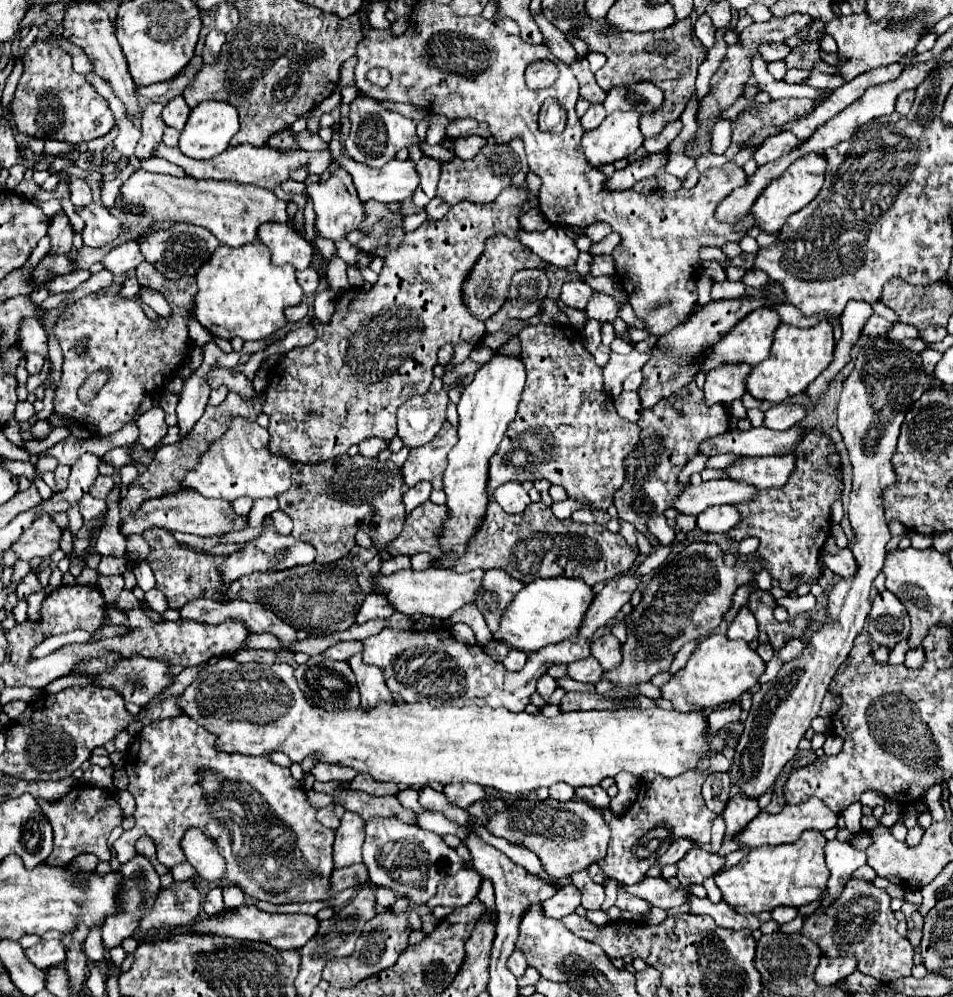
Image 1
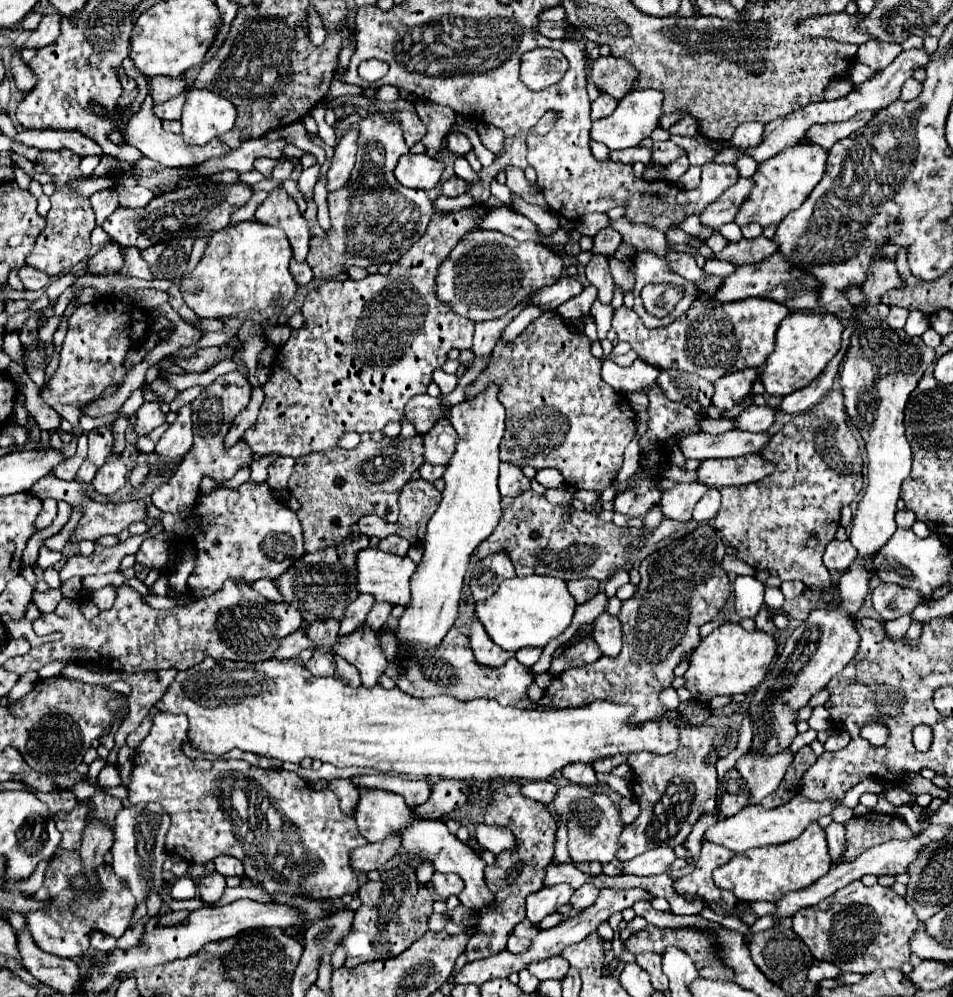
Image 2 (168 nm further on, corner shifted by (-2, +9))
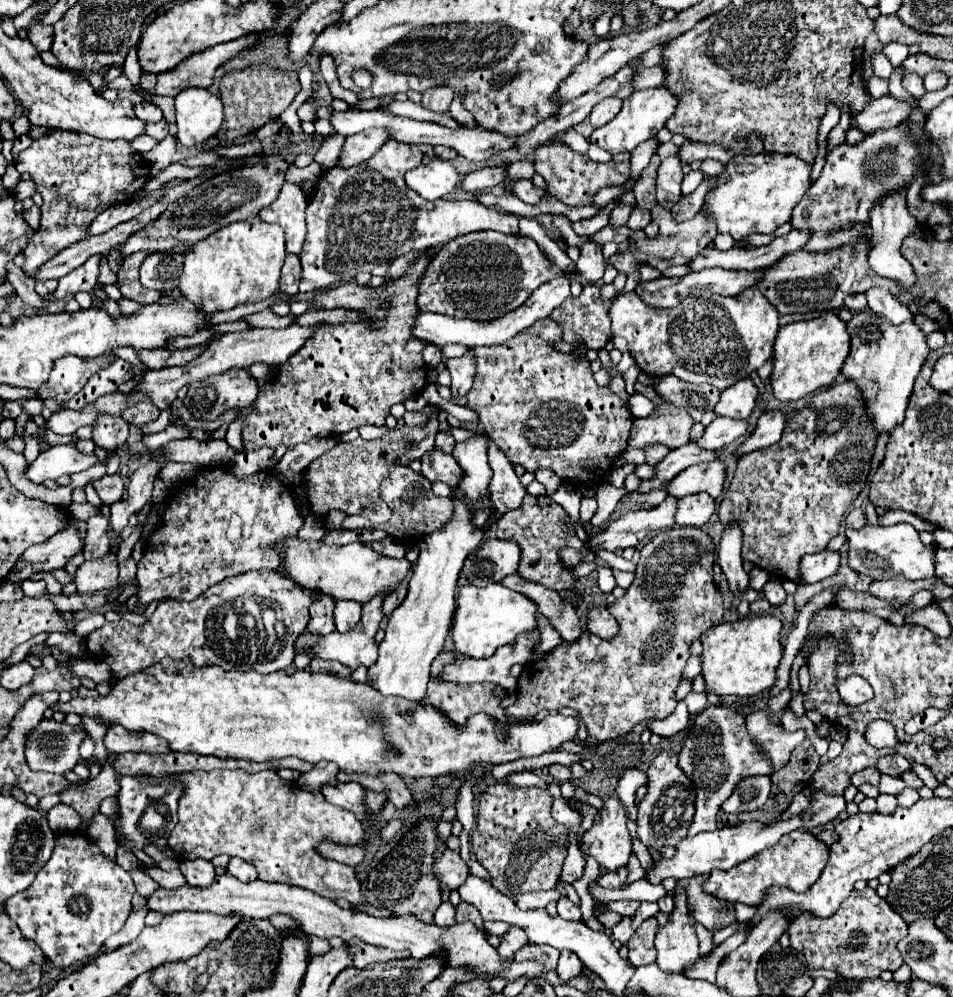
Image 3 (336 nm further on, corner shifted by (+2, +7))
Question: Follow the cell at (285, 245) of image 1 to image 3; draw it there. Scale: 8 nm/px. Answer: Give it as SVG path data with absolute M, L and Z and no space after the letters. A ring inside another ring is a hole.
M286 182L280 196L260 212L260 220L274 222L284 228L286 234L286 250L290 254L300 254L304 236L306 236L306 224L304 224L304 210L306 210L306 196L300 188L300 184Z

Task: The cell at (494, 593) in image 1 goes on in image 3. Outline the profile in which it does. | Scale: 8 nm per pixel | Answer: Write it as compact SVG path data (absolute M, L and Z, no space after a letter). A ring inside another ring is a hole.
M486 538L474 552L468 554L466 578L474 586L486 586L490 582L500 582L518 570L520 546L512 540Z

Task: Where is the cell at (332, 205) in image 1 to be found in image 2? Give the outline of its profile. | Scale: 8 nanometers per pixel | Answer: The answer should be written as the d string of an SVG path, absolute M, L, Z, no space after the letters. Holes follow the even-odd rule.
M350 130L340 138L334 150L334 158L326 174L328 192L334 192L346 186L346 182L350 180L350 172L354 168L354 156L356 156L356 130Z

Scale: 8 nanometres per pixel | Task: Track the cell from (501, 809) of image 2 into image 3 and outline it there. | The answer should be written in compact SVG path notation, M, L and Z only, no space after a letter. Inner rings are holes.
M504 782L488 786L478 802L478 818L476 828L470 832L472 852L476 860L492 874L492 886L496 890L510 890L506 896L516 898L518 894L532 890L550 890L558 884L562 864L566 858L566 848L570 844L568 828L558 824L552 816L552 796L542 788L508 788Z

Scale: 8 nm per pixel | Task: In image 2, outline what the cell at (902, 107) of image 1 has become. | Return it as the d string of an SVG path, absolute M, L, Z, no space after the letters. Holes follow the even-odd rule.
M910 78L910 80L906 80L906 82L904 82L904 86L902 86L900 100L908 102L908 100L914 100L918 94L920 94L920 82L918 82L918 80L914 80L914 78Z

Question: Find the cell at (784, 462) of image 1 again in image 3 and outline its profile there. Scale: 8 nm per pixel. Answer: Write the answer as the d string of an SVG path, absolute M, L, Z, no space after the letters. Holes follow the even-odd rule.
M714 460L682 470L678 476L670 480L666 492L674 498L684 498L688 494L698 492L706 492L712 498L718 498L722 492L722 484L724 484L724 464Z

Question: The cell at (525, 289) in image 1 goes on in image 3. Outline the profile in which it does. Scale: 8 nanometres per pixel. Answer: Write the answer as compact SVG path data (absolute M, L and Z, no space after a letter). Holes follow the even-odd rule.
M466 352L460 358L448 360L448 370L452 374L452 386L450 386L452 398L466 396L468 390L472 388L472 378L474 378L474 360L470 352Z

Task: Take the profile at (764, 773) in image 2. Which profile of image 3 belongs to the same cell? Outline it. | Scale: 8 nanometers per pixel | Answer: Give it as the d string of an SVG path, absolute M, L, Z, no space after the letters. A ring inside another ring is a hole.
M756 710L756 712L748 714L746 728L748 728L748 734L754 738L754 742L772 760L774 770L778 770L782 764L786 764L786 760L790 758L796 744L800 744L806 738L806 730L784 732L782 726L778 722L774 722L766 710Z

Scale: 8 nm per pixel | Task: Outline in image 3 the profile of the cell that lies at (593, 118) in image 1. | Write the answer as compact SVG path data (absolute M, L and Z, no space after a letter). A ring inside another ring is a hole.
M608 98L608 100L602 100L594 106L594 110L590 112L590 124L594 128L600 128L604 124L608 124L622 108L622 100L620 98Z

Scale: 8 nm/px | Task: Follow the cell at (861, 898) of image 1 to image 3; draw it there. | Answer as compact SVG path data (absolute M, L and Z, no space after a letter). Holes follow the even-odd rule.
M872 888L854 890L830 920L796 920L788 926L790 946L804 954L808 968L832 970L842 978L878 978L880 972L902 966L896 944L904 938L906 922Z

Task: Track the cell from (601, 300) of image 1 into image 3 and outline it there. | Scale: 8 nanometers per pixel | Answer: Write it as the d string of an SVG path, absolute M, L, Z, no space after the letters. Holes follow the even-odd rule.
M586 242L580 246L580 260L576 262L578 272L588 280L588 282L596 282L602 278L604 274L604 256L602 256L602 248L596 242Z

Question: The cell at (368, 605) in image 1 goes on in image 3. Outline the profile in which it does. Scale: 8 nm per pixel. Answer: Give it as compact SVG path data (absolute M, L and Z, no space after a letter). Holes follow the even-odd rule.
M338 600L338 602L336 602L336 610L334 610L336 630L338 630L340 634L346 632L346 630L352 630L352 628L360 622L360 612L362 612L362 604L360 604L360 602Z

